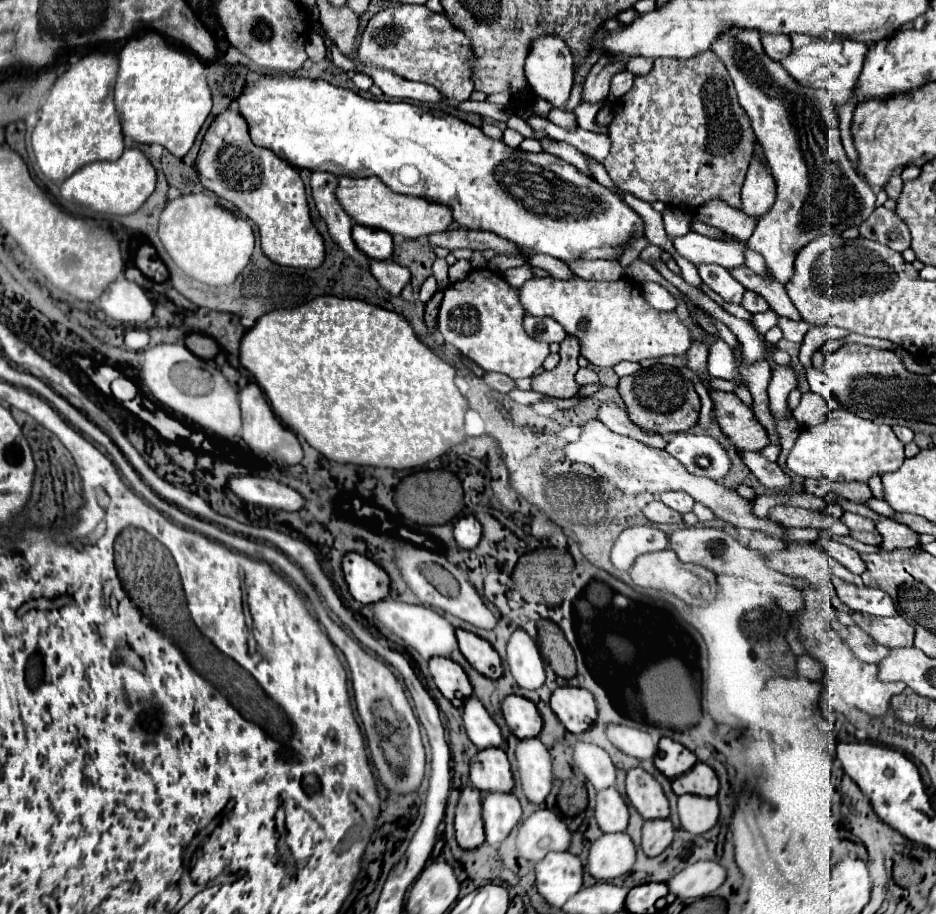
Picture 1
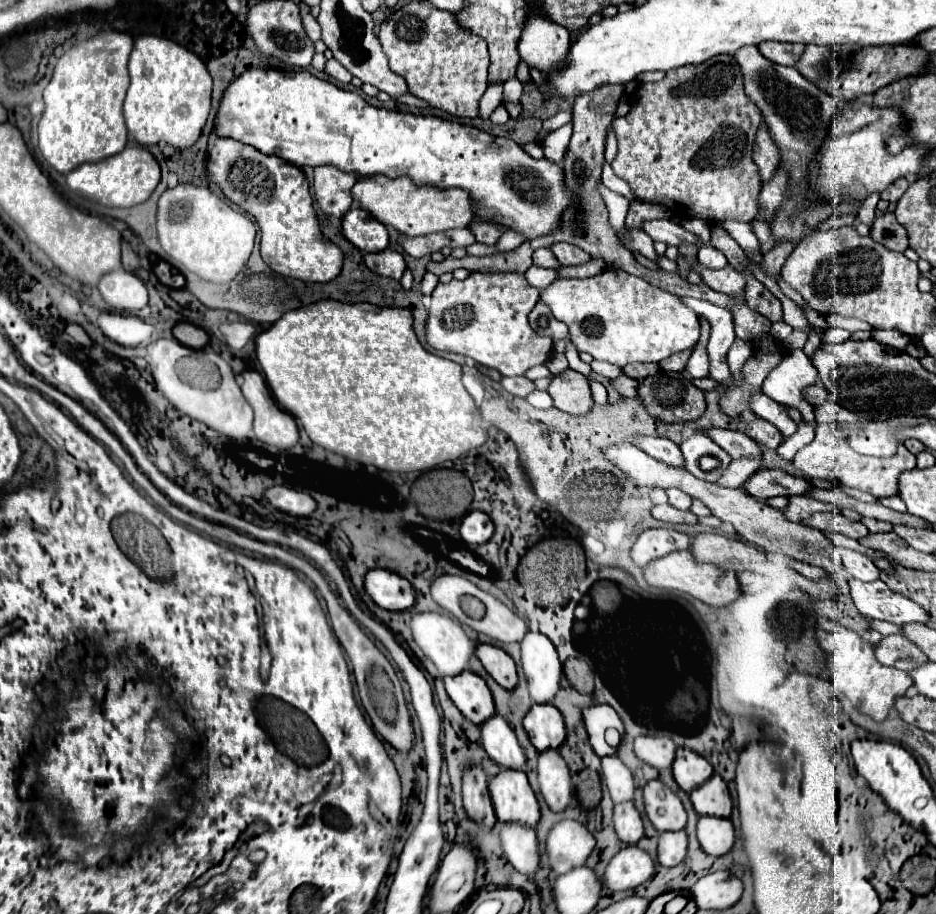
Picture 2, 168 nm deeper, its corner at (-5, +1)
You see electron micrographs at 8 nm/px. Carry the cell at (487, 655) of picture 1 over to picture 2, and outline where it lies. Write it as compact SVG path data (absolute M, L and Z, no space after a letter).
M477 643L475 647L475 655L479 657L479 661L483 663L483 667L487 669L487 673L505 689L513 689L517 685L517 671L515 671L515 663L513 659L495 645L489 643Z

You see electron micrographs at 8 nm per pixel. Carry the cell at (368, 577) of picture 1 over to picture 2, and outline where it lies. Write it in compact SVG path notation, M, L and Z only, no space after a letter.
M369 569L365 573L365 591L381 609L387 611L409 609L415 601L409 581L387 569Z

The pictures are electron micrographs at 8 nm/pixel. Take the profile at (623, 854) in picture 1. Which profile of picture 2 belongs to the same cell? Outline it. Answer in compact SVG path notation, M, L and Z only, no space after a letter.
M625 845L619 849L605 867L603 883L611 891L635 889L645 883L653 873L653 859L637 845Z

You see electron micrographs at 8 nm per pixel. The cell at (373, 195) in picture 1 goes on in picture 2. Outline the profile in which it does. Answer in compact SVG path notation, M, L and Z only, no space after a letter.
M371 175L367 179L357 179L351 189L353 201L363 211L369 211L385 227L393 227L407 237L429 235L437 231L449 231L457 227L467 227L473 221L471 199L467 191L461 189L437 189L437 187L417 187L407 177L389 179L385 175Z

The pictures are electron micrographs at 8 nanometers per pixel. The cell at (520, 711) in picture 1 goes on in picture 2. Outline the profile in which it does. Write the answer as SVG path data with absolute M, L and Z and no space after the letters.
M535 703L523 719L523 727L537 751L557 749L565 741L563 715L553 705Z

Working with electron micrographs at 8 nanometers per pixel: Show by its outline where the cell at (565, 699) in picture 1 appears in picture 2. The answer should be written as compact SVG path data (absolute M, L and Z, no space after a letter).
M595 703L591 707L585 707L581 711L583 715L583 725L589 737L591 747L595 749L597 755L615 755L615 749L607 745L605 741L605 729L613 727L623 735L623 723L619 719L619 715L615 713L615 709L607 703Z

